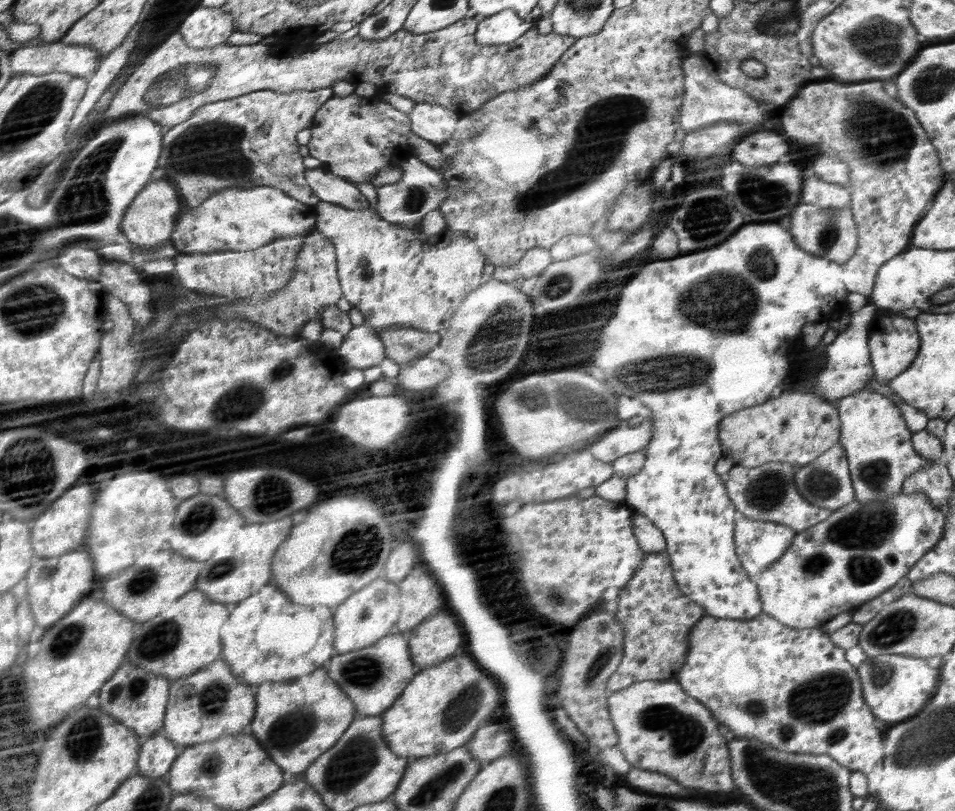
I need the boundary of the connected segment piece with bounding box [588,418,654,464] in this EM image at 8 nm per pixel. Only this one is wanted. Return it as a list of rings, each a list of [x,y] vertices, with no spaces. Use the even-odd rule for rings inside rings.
[[[652,418],[646,422],[640,423],[639,426],[630,426],[622,424],[609,433],[604,433],[598,441],[594,441],[589,447],[592,456],[596,460],[608,462],[611,464],[614,459],[644,450],[644,447],[652,440]]]

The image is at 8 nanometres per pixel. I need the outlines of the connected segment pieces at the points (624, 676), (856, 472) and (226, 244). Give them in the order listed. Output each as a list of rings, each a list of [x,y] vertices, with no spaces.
[[[665,551],[644,552],[641,568],[638,568],[633,580],[620,589],[615,614],[625,627],[625,654],[620,668],[609,678],[609,693],[642,681],[676,679],[689,660],[690,632],[707,615],[702,606],[682,594],[673,564]]]
[[[864,388],[840,399],[838,406],[841,419],[839,444],[848,452],[849,469],[859,502],[883,502],[894,498],[893,494],[900,494],[907,478],[935,464],[914,450],[911,440],[914,432],[908,430],[900,407],[884,395]]]
[[[273,186],[232,188],[214,195],[198,207],[184,209],[173,241],[182,255],[218,251],[242,253],[268,245],[277,238],[306,235],[316,228],[316,224],[316,206],[307,205],[283,190]]]

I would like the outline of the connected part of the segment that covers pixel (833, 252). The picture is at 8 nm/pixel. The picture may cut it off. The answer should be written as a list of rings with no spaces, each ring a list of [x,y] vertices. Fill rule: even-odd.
[[[801,202],[793,212],[790,212],[792,224],[788,228],[793,232],[798,246],[810,254],[827,258],[843,265],[859,246],[856,223],[849,205],[844,209],[823,209],[820,205]]]

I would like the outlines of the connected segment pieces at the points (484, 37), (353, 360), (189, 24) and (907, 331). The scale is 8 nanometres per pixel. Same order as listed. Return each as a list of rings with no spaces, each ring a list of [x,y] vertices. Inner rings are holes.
[[[504,10],[493,17],[479,19],[476,43],[483,46],[515,42],[532,28],[536,28],[539,19],[519,18],[514,10]]]
[[[363,324],[344,334],[344,342],[338,346],[337,354],[347,368],[363,370],[380,364],[386,358],[385,344],[378,338],[378,333]]]
[[[199,6],[193,15],[186,18],[180,32],[188,45],[203,49],[226,44],[238,30],[233,17],[226,15],[223,8]]]
[[[879,310],[873,317],[867,340],[870,366],[872,366],[874,378],[880,384],[888,385],[892,378],[900,376],[909,369],[921,350],[921,334],[918,333],[914,319],[903,316],[901,313],[887,312],[887,310]]]

